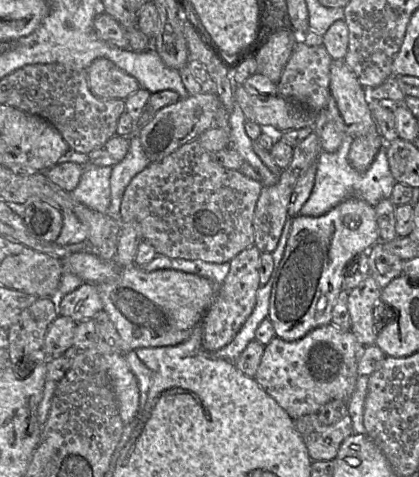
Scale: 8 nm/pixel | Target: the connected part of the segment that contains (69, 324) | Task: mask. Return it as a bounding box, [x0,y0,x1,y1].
[43,315,76,358]

